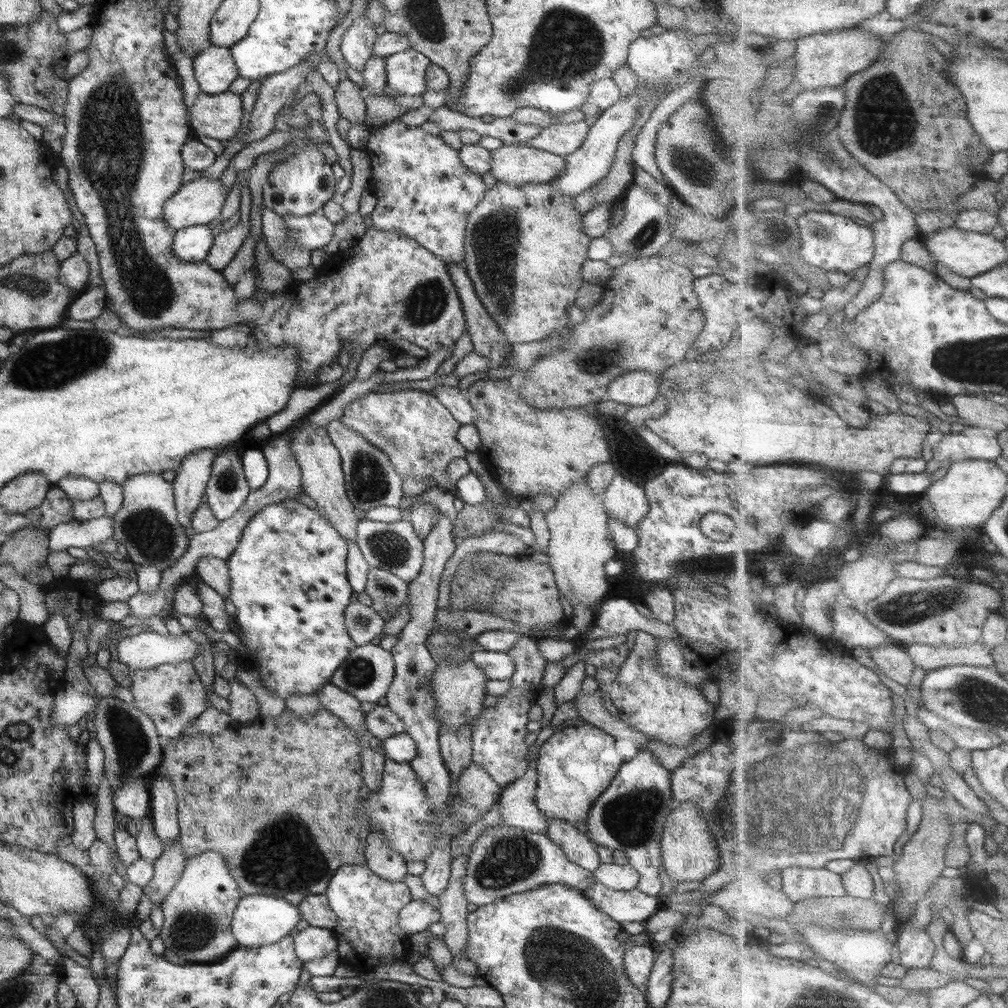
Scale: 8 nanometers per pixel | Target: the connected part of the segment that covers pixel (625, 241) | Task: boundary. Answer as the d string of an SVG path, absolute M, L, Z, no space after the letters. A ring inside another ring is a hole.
M635 183L626 188L620 200L624 206L625 216L617 227L611 226L603 235L612 245L613 255L627 261L627 257L640 259L661 254L673 240L671 228L667 224L668 208L660 205L653 195L646 193L646 190L642 190Z

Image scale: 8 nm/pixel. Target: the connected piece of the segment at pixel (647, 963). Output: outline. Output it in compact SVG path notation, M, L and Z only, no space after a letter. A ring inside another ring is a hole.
M632 945L624 951L624 970L634 986L644 988L656 961L656 949L655 945Z

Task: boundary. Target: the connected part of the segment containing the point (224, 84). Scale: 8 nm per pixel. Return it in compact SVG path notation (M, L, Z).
M210 45L193 58L195 78L201 92L222 94L238 78L232 52L226 46Z

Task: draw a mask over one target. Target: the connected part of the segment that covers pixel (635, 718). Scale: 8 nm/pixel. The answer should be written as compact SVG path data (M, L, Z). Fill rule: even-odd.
M637 630L634 646L618 670L618 677L605 686L612 708L620 712L620 719L628 726L644 732L652 740L670 747L688 747L696 734L715 723L716 703L708 702L700 690L664 677L656 668L658 639Z

